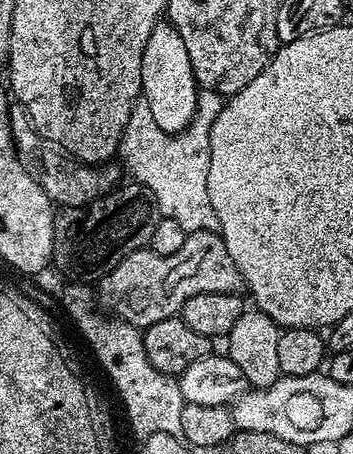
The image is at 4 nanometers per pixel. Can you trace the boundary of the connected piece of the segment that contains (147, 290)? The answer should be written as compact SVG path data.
M213 230L187 233L182 248L169 256L159 256L150 247L124 256L99 281L98 300L105 309L112 308L108 310L115 319L143 330L162 318L179 316L186 298L194 298L194 294L239 293L243 288L244 279L230 258L230 250L226 250L224 237Z

